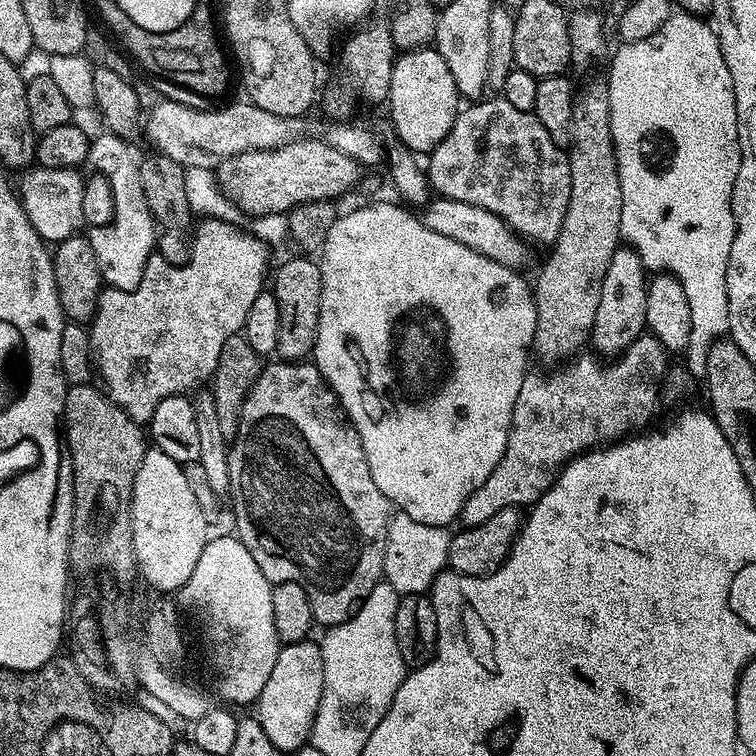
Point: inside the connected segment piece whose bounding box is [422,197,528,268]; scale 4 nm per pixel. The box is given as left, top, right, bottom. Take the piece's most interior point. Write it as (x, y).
(472, 226)

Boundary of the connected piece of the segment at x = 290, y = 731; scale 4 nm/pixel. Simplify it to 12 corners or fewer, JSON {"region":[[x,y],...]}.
{"region":[[315,639],[281,647],[254,705],[280,753],[309,743],[322,702]]}

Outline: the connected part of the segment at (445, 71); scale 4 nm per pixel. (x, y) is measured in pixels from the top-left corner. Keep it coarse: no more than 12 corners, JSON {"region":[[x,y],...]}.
{"region":[[435,47],[397,55],[387,107],[429,153],[454,126],[454,74]]}

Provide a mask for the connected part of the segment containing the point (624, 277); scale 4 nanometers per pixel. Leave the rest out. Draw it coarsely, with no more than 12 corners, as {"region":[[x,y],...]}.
{"region":[[616,248],[590,333],[615,358],[643,335],[646,269]]}

